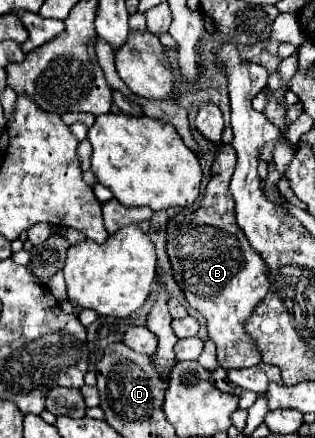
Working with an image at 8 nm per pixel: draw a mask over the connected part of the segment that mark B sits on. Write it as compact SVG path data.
M220 154L212 166L212 180L200 208L190 216L176 214L166 228L174 278L188 304L206 318L208 338L212 338L218 348L218 366L226 370L248 368L260 362L258 348L246 334L244 324L268 290L266 264L246 242L246 236L236 224L234 198L228 186L230 176L230 154Z

